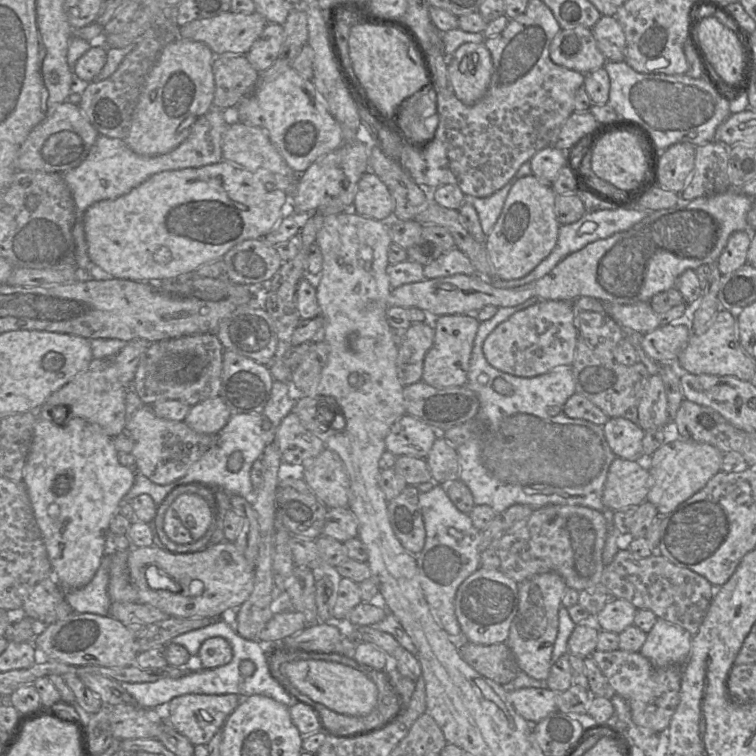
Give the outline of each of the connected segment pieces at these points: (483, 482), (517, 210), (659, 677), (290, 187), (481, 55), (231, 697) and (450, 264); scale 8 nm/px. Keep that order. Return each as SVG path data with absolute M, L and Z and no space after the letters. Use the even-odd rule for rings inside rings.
M528 305L499 308L489 320L480 322L470 358L466 386L474 391L480 401L480 411L475 418L483 422L483 433L472 437L456 448L460 468L459 479L470 489L475 505L489 505L497 514L514 504L526 504L533 509L547 505L578 505L601 512L607 521L608 534L603 550L603 563L609 564L620 549L628 549L632 540L630 534L622 535L613 526L613 512L602 503L602 493L612 461L616 458L604 435L603 426L583 419L572 419L564 413L551 417L547 413L549 406L563 407L566 401L576 393L572 367L557 367L547 373L534 377L517 377L495 369L486 360L483 344L490 333L516 312L528 308ZM496 378L502 378L513 387L510 396L497 393L493 389Z
M533 174L514 183L485 242L495 279L515 280L526 276L554 249L561 226L555 214L556 196L551 185L541 183Z
M595 650L592 659L615 693L628 703L632 721L640 727L661 732L669 727L680 699L683 667L655 667L639 652Z
M232 122L227 126L222 138L222 156L229 163L236 163L251 172L263 168L274 173L274 184L266 182L265 187L269 191L281 190L289 199L296 191L300 182L300 175L303 173L294 171L287 164L271 142L265 129L258 126L249 126L241 122Z
M464 43L448 58L448 73L456 97L473 105L487 91L493 63L484 43Z
M184 694L174 697L167 704L162 704L161 706L156 707L162 707L162 711L166 716L167 722L170 723L177 732L187 737L193 745L207 745L214 734L223 727L228 716L239 705L241 699L242 697L239 697L237 694Z
M456 247L424 266L425 279L475 274L469 258Z

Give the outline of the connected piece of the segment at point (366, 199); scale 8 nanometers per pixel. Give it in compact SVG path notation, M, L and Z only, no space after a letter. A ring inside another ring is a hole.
M368 170L358 182L358 190L350 211L382 222L393 218L395 201L386 184Z

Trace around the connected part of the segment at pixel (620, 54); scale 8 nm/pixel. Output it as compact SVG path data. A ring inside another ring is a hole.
M602 15L591 30L607 61L625 60L626 38L615 16Z

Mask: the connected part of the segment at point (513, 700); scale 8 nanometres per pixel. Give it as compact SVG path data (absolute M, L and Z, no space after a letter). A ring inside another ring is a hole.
M547 687L507 690L507 699L527 722L539 722L549 714L558 711L557 695L557 692Z

